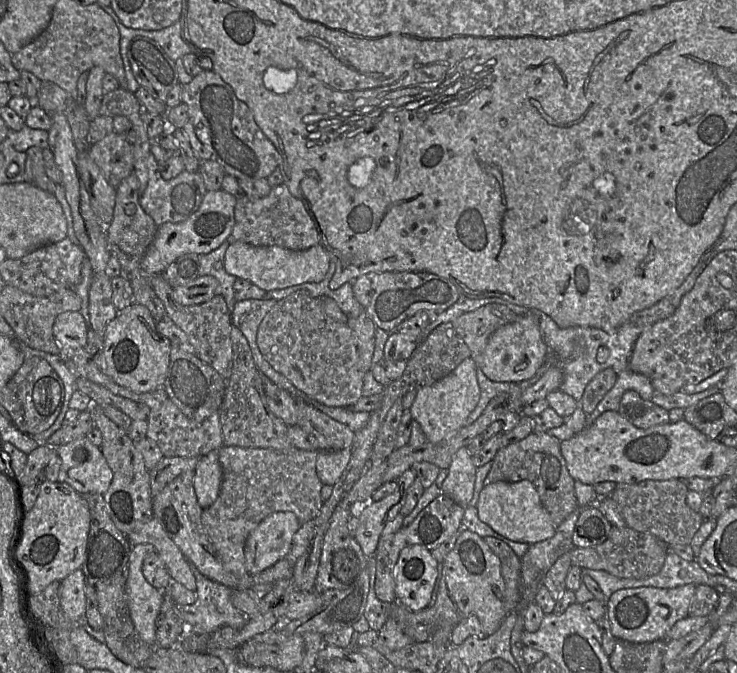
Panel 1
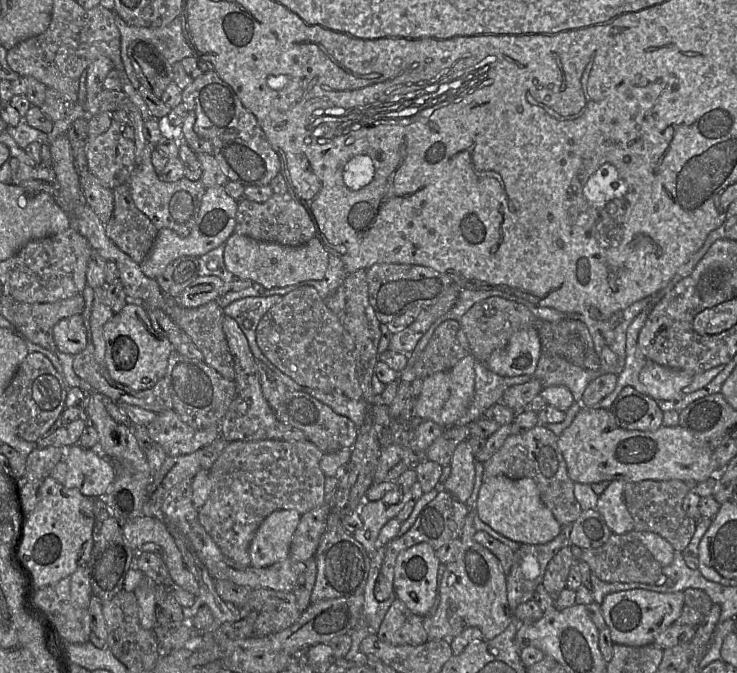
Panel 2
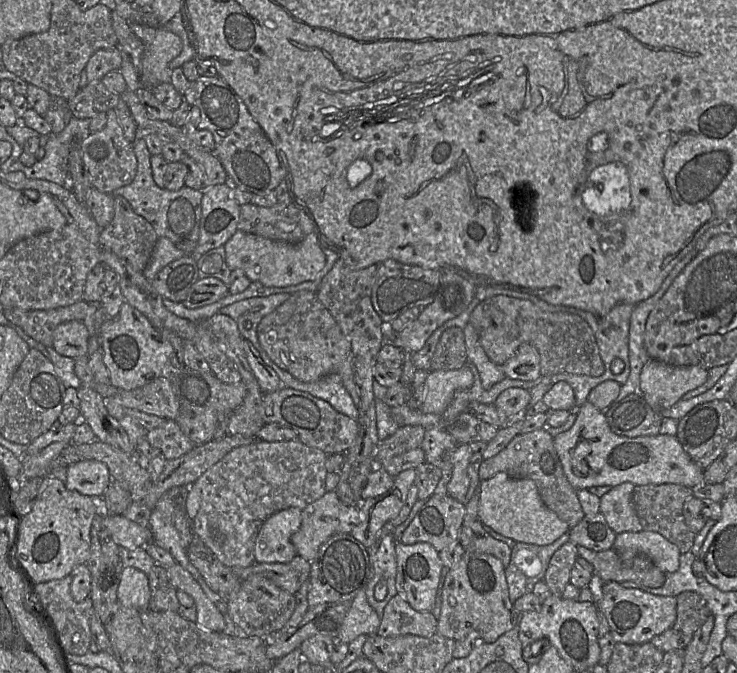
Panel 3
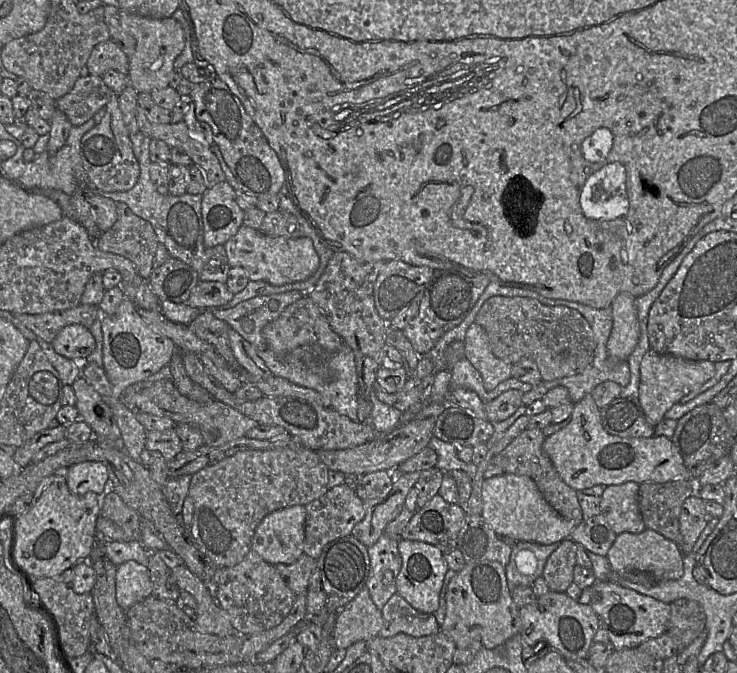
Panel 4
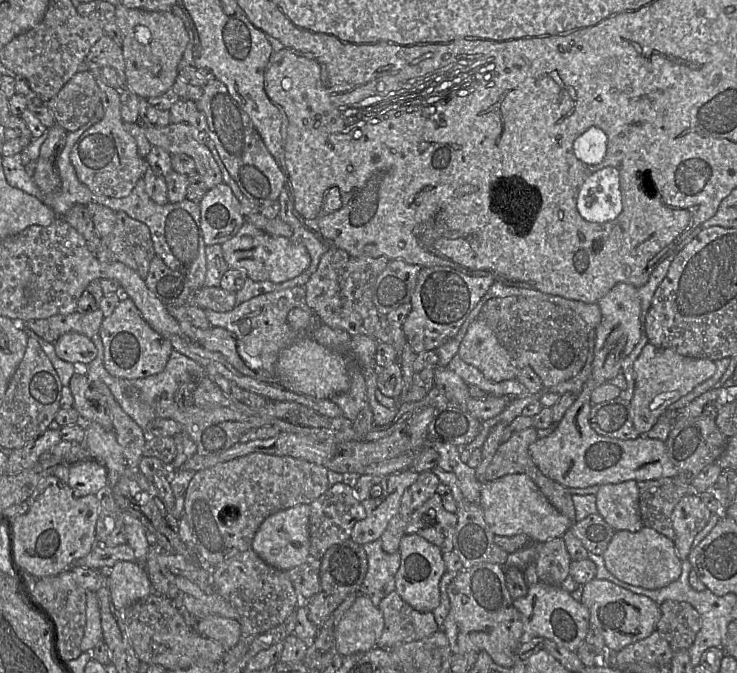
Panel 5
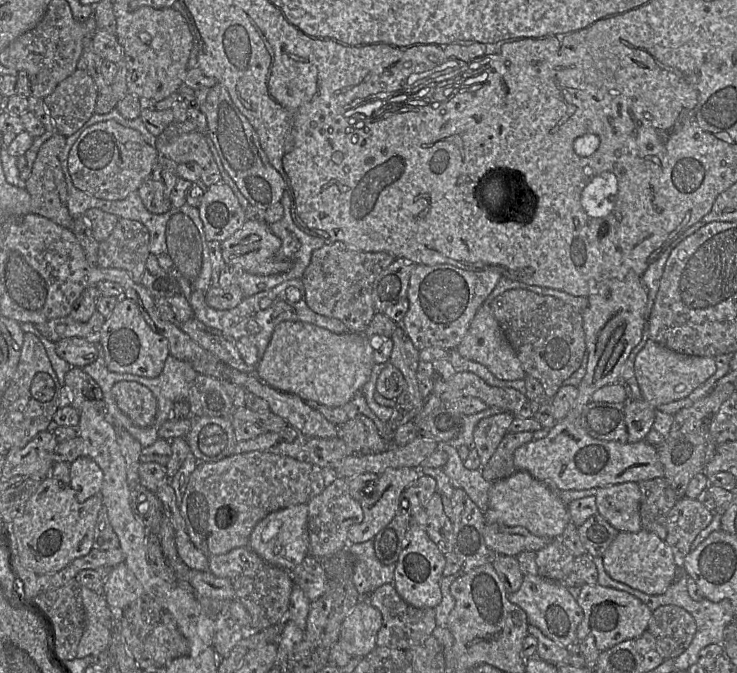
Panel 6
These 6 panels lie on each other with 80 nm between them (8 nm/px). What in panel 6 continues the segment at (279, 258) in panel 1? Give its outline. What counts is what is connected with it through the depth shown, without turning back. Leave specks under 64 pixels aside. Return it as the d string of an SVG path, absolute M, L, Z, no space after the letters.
M247 219L239 230L221 243L221 250L226 264L241 266L251 274L272 275L290 269L288 261L278 259L281 244L280 238L270 231L269 224Z

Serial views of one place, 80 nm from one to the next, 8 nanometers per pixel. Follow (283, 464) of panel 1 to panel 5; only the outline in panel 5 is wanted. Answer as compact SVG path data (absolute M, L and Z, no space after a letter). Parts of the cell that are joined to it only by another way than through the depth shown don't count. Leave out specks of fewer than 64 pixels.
M255 452L200 470L189 483L184 504L184 515L192 534L194 551L203 565L214 568L251 548L258 528L267 517L300 504L310 505L329 487L329 470L326 467L291 456Z

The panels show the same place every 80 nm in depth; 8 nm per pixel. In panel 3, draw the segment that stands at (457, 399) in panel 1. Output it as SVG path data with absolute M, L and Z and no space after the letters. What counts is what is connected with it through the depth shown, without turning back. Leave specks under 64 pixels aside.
M464 365L459 369L431 371L425 382L427 393L421 411L442 415L457 391L472 386L474 377L470 368Z

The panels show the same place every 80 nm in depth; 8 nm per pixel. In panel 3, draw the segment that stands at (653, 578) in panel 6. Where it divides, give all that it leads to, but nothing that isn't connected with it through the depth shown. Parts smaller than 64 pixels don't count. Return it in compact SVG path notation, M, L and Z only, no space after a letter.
M654 531L622 532L617 534L612 547L621 558L645 554L664 573L676 572L679 568L679 548Z

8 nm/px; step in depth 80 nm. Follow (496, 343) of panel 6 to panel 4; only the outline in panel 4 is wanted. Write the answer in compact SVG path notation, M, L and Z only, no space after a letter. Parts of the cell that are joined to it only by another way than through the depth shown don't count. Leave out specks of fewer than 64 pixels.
M473 322L465 335L465 356L480 372L484 388L493 390L502 381L512 377L512 364L496 357L485 330Z

